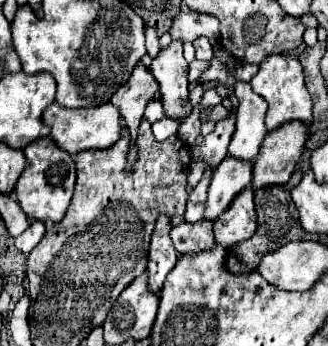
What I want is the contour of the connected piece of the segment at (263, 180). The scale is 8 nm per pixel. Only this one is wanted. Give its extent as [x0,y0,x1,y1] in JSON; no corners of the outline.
[254,123,310,189]

